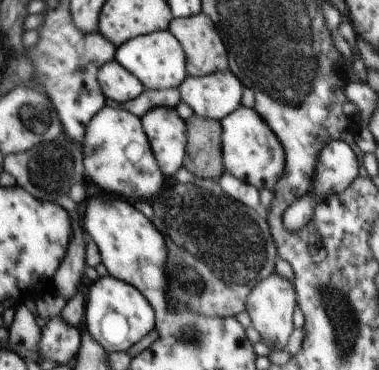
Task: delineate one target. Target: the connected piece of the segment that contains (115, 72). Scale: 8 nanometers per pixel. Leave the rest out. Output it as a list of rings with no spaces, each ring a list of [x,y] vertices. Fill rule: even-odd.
[[[116,59],[105,63],[98,70],[97,78],[106,99],[116,100],[121,105],[145,90],[143,83]]]

